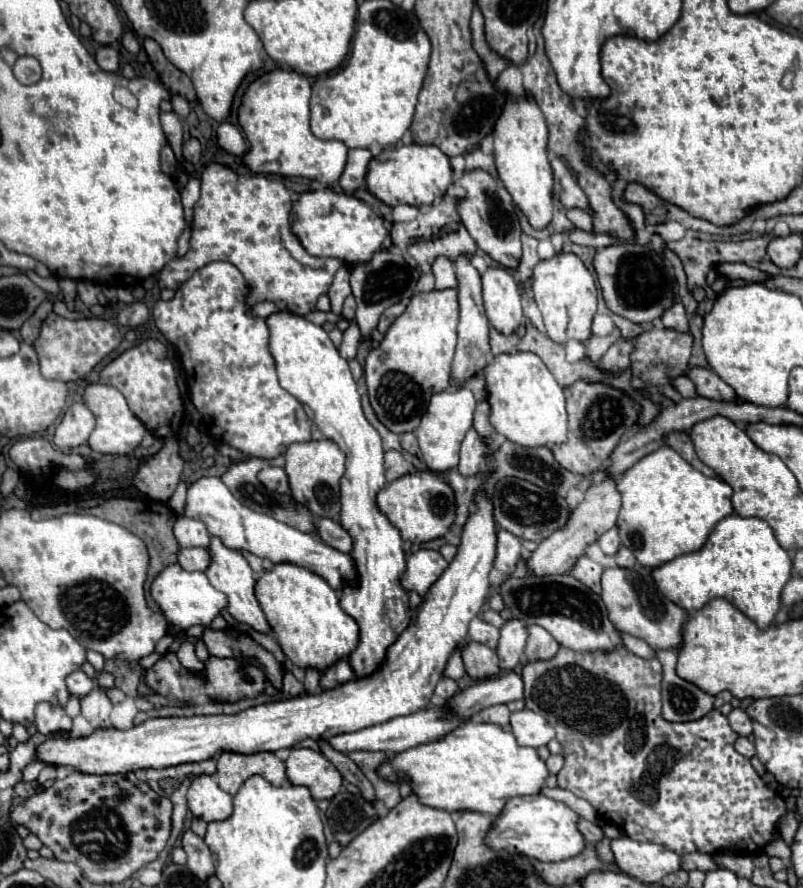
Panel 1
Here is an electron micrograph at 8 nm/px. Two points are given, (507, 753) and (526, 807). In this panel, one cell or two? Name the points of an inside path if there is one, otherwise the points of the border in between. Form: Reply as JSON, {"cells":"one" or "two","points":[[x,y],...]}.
{"cells":"two","points":[[495,820],[498,817],[502,817],[503,810],[506,809],[507,802],[510,801],[511,798],[519,796],[534,796],[541,793]]}

